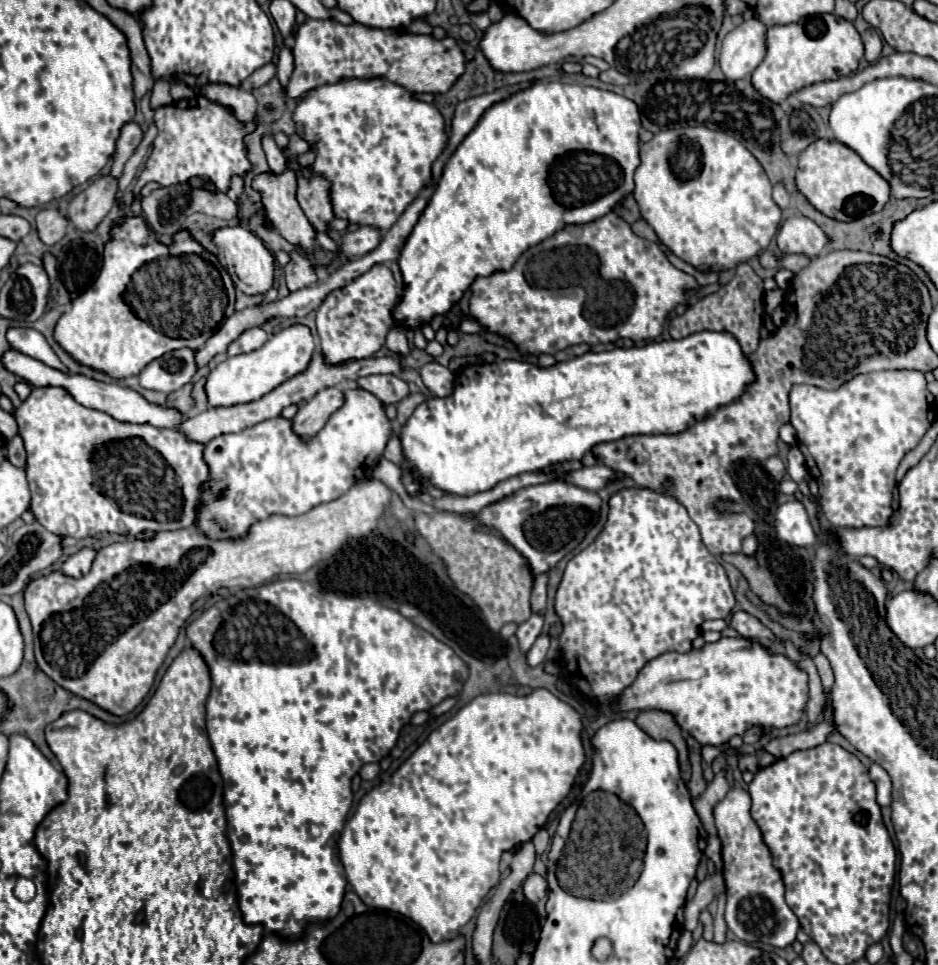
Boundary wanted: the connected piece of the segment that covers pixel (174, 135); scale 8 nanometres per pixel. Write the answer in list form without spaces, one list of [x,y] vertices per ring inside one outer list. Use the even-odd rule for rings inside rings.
[[[198,96],[158,108],[154,114],[154,122],[158,128],[158,136],[152,144],[152,154],[146,162],[146,168],[134,186],[136,192],[140,192],[146,182],[172,186],[184,184],[190,178],[198,176],[226,194],[230,190],[232,176],[244,178],[248,172],[254,170],[254,164],[248,160],[244,136],[256,130],[256,126],[260,124],[258,120],[240,122],[230,108]]]

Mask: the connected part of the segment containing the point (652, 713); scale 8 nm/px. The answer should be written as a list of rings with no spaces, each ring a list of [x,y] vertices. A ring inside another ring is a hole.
[[[644,710],[640,712],[640,716],[636,718],[636,724],[654,740],[668,740],[674,744],[674,748],[680,754],[680,770],[682,770],[682,778],[684,782],[690,780],[690,762],[688,762],[688,748],[686,748],[686,740],[682,736],[680,726],[676,724],[674,716],[662,710]]]

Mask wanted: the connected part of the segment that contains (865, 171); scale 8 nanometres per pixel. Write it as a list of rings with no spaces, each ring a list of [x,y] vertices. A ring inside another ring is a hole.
[[[816,140],[800,154],[796,188],[818,212],[840,222],[852,222],[856,218],[880,212],[890,200],[890,186],[882,176],[866,166],[854,150],[840,142],[828,140]]]

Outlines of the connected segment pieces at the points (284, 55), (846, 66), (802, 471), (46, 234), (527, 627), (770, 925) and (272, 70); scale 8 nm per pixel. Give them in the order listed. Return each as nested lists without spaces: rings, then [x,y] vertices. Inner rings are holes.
[[[284,42],[282,46],[280,46],[280,54],[278,54],[278,80],[280,80],[280,84],[282,86],[286,86],[286,82],[290,80],[290,74],[292,74],[292,70],[294,70],[294,58],[292,58],[292,50],[288,48],[288,44]]]
[[[818,14],[794,24],[770,26],[766,32],[766,56],[752,74],[752,86],[774,104],[816,82],[838,80],[852,74],[864,56],[864,46],[854,24],[834,14]]]
[[[794,444],[788,452],[788,474],[794,482],[798,482],[798,488],[802,494],[810,496],[810,490],[808,490],[808,484],[806,484],[806,460],[804,460],[804,454],[800,452],[800,448]]]
[[[40,210],[36,216],[36,230],[44,244],[52,246],[64,238],[68,220],[58,214],[58,210]]]
[[[532,614],[526,622],[522,622],[516,630],[516,638],[520,648],[532,648],[534,640],[542,634],[542,626],[544,626],[544,616],[542,614]]]
[[[734,784],[732,790],[714,806],[714,820],[718,838],[722,842],[724,884],[726,884],[726,924],[742,942],[770,944],[776,948],[792,946],[800,930],[796,914],[784,900],[784,880],[780,870],[772,864],[772,852],[764,844],[762,832],[750,816],[750,794]]]
[[[270,62],[270,64],[266,64],[266,66],[258,68],[246,82],[242,82],[239,86],[245,90],[260,88],[260,86],[264,86],[274,74],[276,74],[276,66]]]

